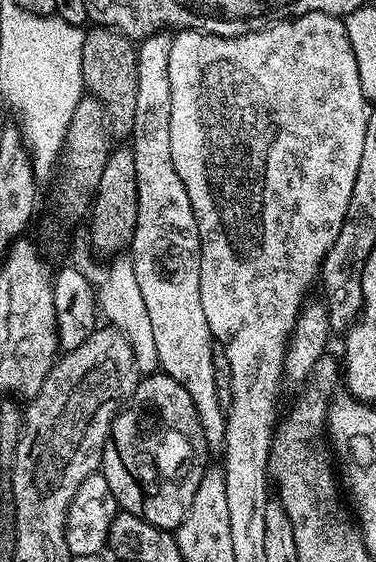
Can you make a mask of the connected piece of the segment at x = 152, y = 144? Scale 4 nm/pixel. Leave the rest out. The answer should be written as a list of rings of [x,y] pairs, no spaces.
[[[159,31],[141,38],[137,42],[136,48],[138,58],[136,59],[136,123],[132,127],[128,141],[134,150],[136,159],[136,187],[138,188],[138,210],[136,211],[136,235],[132,246],[132,260],[136,271],[136,283],[140,283],[140,295],[144,299],[144,307],[148,307],[148,320],[152,323],[152,336],[156,338],[156,355],[161,372],[167,373],[184,391],[188,391],[188,396],[192,399],[192,407],[196,407],[196,415],[200,419],[200,427],[204,431],[207,450],[211,454],[221,454],[226,447],[226,414],[227,410],[220,407],[220,399],[216,395],[216,375],[212,367],[212,347],[215,340],[210,336],[208,319],[204,319],[204,307],[200,304],[200,255],[202,254],[202,244],[198,234],[198,220],[192,211],[192,203],[188,199],[188,191],[176,171],[176,163],[172,163],[172,83],[168,83],[168,58],[172,51],[174,33],[170,31]]]

